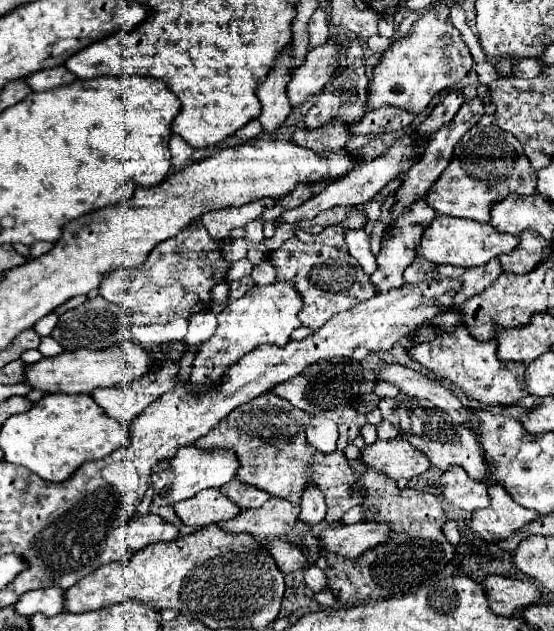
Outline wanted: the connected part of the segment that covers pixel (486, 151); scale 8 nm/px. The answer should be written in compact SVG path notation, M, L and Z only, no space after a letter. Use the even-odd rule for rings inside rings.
M494 124L492 126L474 126L472 130L468 130L460 138L460 142L454 150L456 150L456 154L452 156L448 168L440 174L440 178L428 190L428 202L438 214L470 218L476 222L488 222L490 220L490 206L496 200L502 200L512 192L514 194L534 194L536 172L532 170L520 142L510 132L504 132L502 128L498 128Z

